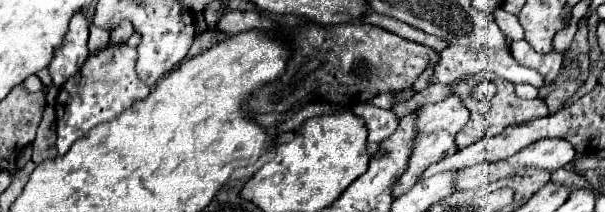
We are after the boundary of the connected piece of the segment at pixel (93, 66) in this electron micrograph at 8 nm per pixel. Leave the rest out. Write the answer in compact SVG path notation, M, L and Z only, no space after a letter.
M109 44L107 48L97 52L97 56L89 56L77 72L77 76L61 86L55 108L59 156L63 156L69 150L69 146L83 138L91 128L115 120L137 100L145 100L149 96L151 90L145 84L141 84L141 80L137 80L137 74L133 72L135 56L135 48Z

